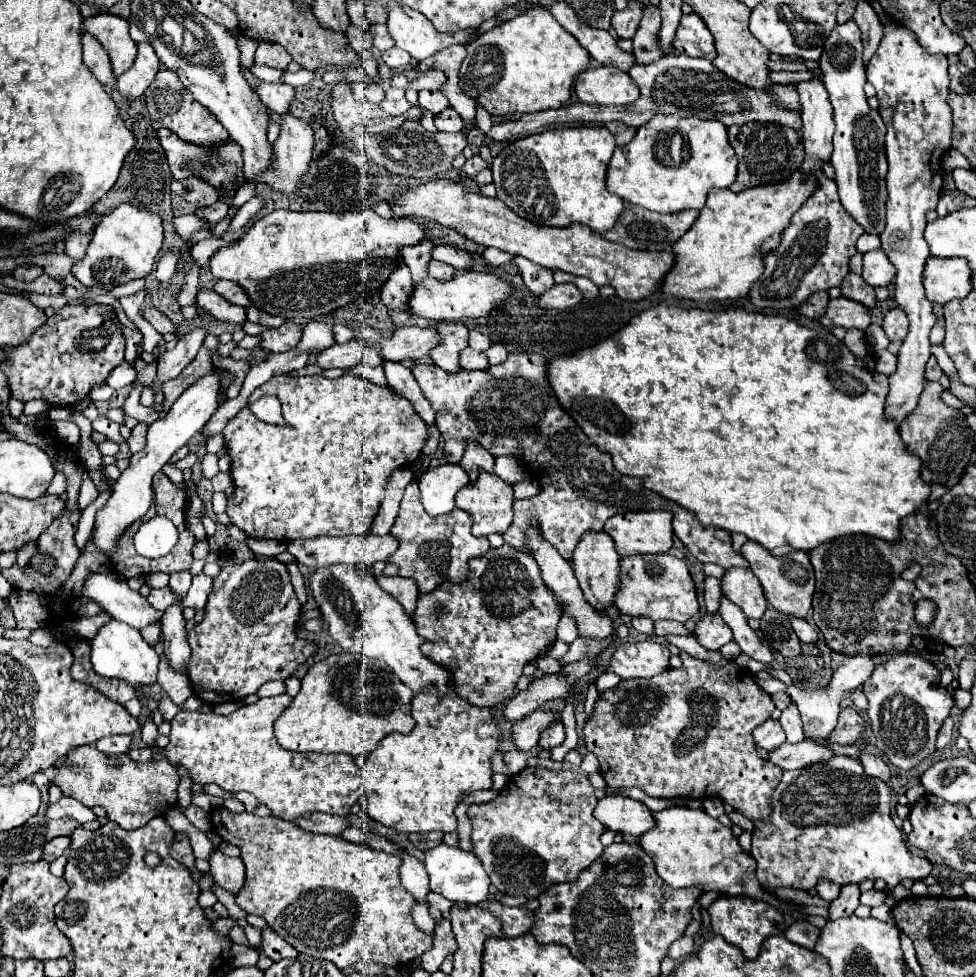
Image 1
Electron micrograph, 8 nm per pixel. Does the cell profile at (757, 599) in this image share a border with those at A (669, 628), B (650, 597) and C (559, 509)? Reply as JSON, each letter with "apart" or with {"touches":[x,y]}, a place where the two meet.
{"A":"apart","B":"apart","C":{"touches":[738,566]}}

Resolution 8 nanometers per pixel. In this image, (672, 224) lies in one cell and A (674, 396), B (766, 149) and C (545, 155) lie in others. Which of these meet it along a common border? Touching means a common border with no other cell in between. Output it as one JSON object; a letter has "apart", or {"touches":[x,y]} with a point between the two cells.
{"A":"apart","B":"apart","C":{"touches":[615,221]}}

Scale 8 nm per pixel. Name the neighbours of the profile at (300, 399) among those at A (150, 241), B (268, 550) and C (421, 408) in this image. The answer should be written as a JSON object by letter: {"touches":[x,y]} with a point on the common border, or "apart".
{"A":"apart","B":{"touches":[267,538]},"C":{"touches":[409,402]}}

